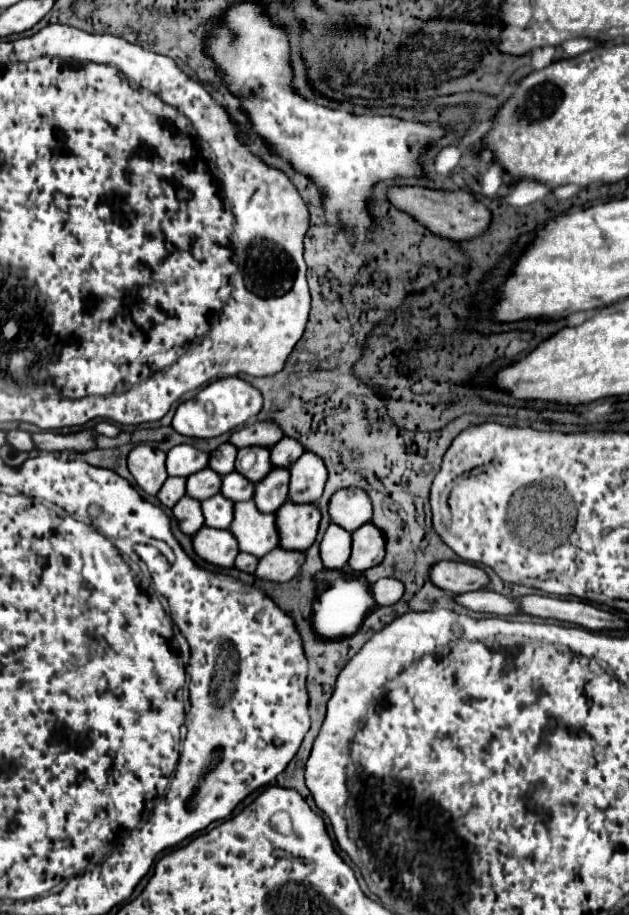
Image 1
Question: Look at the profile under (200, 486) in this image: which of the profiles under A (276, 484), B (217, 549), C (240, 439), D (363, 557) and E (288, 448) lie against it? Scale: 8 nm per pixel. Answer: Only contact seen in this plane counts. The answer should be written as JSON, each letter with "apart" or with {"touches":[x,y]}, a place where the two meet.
{"A":"apart","B":"apart","C":"apart","D":"apart","E":"apart"}

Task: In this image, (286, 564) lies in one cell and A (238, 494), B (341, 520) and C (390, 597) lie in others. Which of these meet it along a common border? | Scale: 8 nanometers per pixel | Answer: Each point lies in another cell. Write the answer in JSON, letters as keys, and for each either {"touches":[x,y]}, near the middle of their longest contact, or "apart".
{"A":"apart","B":"apart","C":"apart"}

